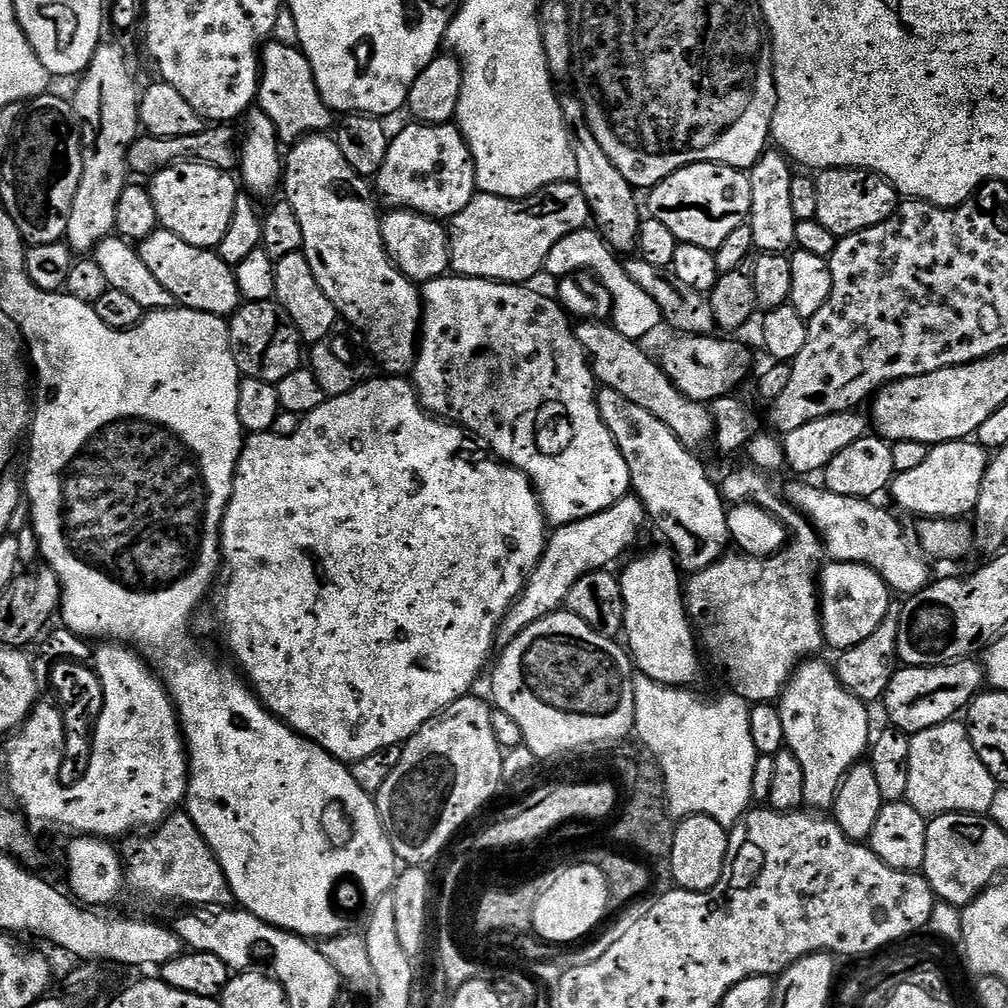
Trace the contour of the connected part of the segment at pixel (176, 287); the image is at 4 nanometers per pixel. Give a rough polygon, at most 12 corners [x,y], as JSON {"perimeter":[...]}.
{"perimeter":[[154,231],[138,251],[179,307],[225,318],[242,299],[219,251]]}

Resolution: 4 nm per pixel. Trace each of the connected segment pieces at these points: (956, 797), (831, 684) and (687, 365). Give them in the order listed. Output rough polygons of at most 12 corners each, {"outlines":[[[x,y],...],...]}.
{"outlines":[[[965,723],[912,736],[904,800],[985,815],[997,780]],[[820,658],[778,707],[804,804],[831,809],[869,751],[866,706]],[[680,334],[658,363],[679,392],[708,406],[752,368],[736,338]]]}

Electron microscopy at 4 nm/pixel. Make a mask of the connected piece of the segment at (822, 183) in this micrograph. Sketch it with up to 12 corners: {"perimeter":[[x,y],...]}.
{"perimeter":[[863,168],[815,177],[818,214],[847,238],[886,222],[902,197]]}

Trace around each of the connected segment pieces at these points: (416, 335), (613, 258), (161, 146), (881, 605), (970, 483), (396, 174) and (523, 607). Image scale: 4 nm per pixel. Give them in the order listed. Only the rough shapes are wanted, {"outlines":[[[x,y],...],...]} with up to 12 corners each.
{"outlines":[[[331,135],[283,190],[337,313],[389,377],[416,363],[422,292],[393,266],[369,181]],[[595,227],[546,254],[553,278],[590,272],[612,299],[610,323],[637,342],[664,315]],[[216,122],[186,138],[141,134],[129,173],[157,176],[172,164],[237,171],[241,141]],[[825,563],[818,576],[824,643],[866,642],[894,604],[879,572]],[[971,439],[931,445],[890,493],[916,518],[971,517],[989,459]],[[408,122],[374,192],[441,222],[477,195],[455,123]],[[635,494],[559,525],[500,624],[546,618],[570,586],[612,566],[646,524]]]}

